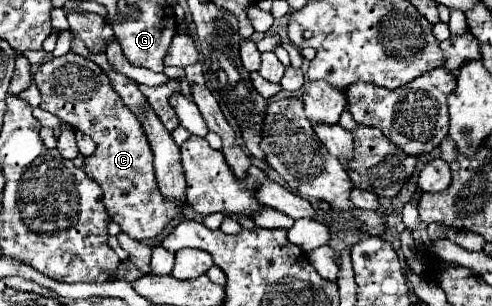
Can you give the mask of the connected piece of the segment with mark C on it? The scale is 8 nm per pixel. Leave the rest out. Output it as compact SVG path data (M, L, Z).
M75 53L53 57L37 69L33 81L41 91L41 109L57 115L97 143L95 153L84 160L87 163L85 173L101 185L105 209L111 219L121 225L123 233L135 241L149 241L163 233L169 221L185 217L183 203L173 199L167 201L157 187L151 145L137 115L119 101L119 95L93 61Z

